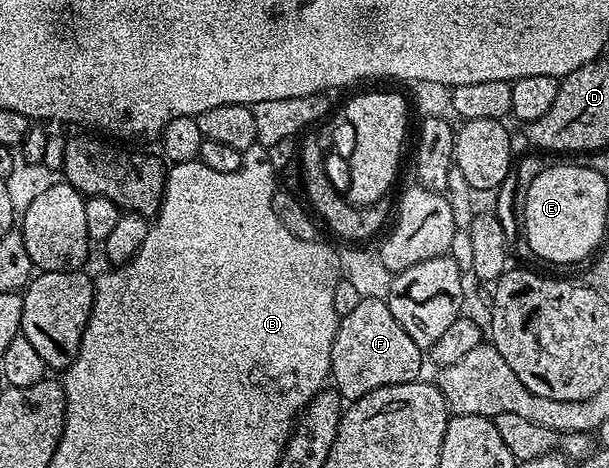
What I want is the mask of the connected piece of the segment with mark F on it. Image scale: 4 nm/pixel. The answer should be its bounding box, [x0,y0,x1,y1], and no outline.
[330,296,424,403]

